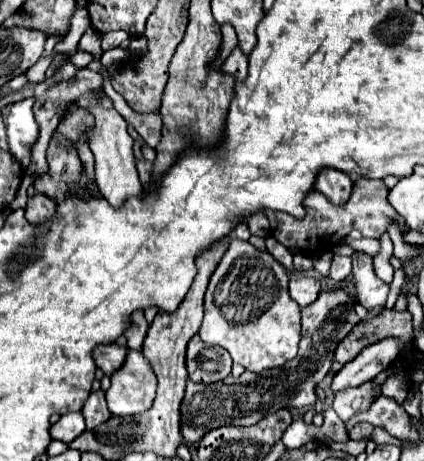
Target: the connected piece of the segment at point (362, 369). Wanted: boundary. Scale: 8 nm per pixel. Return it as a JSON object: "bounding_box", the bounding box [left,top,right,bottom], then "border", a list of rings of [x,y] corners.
{"bounding_box":[333,339,401,391],"border":[[[397,339],[379,341],[379,345],[369,345],[363,349],[355,361],[343,365],[343,369],[333,377],[333,391],[341,391],[347,387],[357,387],[365,381],[375,379],[383,369],[387,369],[401,353]]]}

